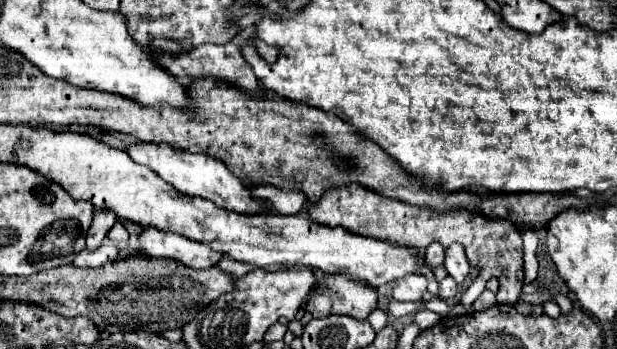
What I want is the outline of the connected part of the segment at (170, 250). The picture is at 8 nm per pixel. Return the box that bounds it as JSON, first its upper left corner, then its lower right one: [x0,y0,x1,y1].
[139,228,221,268]

